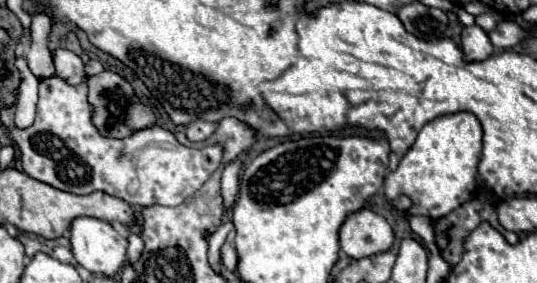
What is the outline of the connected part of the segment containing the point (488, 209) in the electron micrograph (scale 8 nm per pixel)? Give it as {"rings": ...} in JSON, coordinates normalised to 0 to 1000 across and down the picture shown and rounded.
{"rings":[[[888,678],[873,714],[866,714],[858,735],[844,742],[836,763],[810,784],[810,855],[821,883],[821,905],[840,933],[855,933],[866,890],[866,841],[896,792],[911,784],[926,820],[937,827],[937,841],[948,862],[963,862],[966,834],[959,820],[948,820],[933,806],[926,784],[922,749],[922,707],[911,678]]]}

